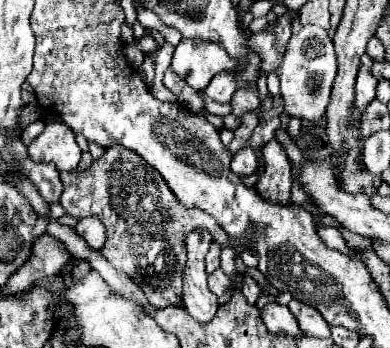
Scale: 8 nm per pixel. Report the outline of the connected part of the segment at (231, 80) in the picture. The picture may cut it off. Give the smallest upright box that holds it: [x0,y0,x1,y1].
[206,74,236,104]

